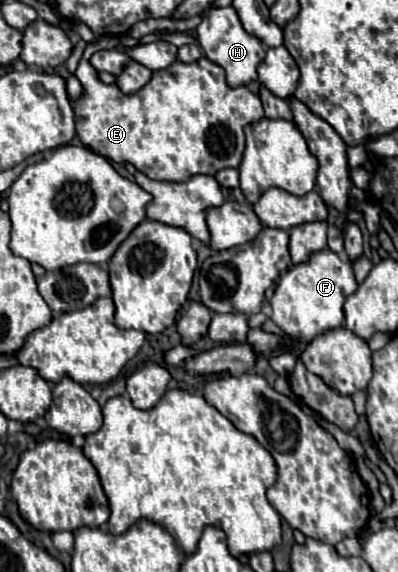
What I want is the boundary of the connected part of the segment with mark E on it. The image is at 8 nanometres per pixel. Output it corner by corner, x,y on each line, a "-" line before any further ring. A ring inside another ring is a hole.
100,36
97,44
87,44
87,50
84,50
83,58
75,70
75,76
83,84
81,98
73,102
77,136
83,146
91,148
93,152
115,164
129,162
153,180
183,182
195,174
213,176
223,168
237,168
245,150
243,126
263,118
263,106
259,96
253,94
247,86
231,88
225,80
225,70
219,64
211,62
207,56
191,64
177,60
171,66
153,72
153,78
139,92
123,94
117,84
103,84
99,80
99,72
89,64
95,50
114,49
118,45
116,36

